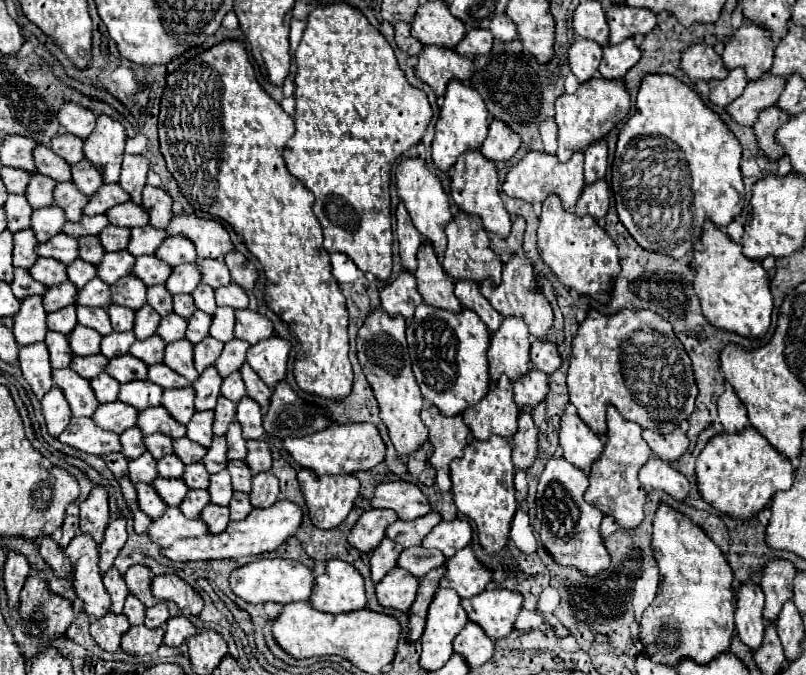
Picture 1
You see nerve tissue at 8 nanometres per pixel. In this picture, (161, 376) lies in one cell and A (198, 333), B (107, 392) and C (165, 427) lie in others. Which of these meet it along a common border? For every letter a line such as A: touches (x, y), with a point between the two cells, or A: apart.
A: apart
B: apart
C: apart

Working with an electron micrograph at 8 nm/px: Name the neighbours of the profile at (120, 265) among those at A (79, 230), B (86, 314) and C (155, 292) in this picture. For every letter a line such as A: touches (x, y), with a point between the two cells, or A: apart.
A: apart
B: apart
C: apart

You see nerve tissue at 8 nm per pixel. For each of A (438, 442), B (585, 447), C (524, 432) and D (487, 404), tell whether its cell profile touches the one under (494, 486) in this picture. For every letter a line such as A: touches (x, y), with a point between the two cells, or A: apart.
A: touches (462, 455)
B: apart
C: touches (511, 457)
D: touches (490, 437)

